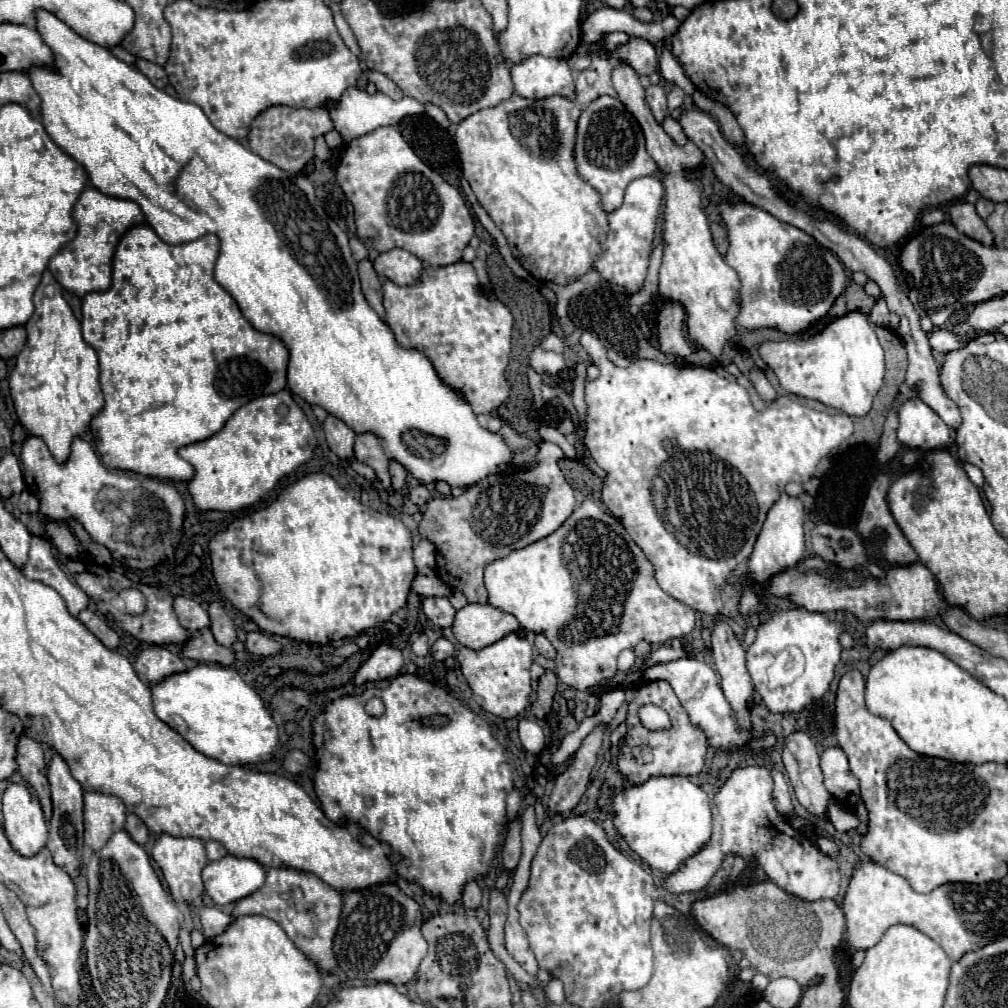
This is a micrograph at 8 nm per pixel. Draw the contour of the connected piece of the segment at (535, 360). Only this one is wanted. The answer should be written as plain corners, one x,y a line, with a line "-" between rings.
540,347
534,349
530,365
540,371
540,373
548,373
548,375
556,375
558,371
562,371
566,367
564,363
564,355
562,353
552,353
552,351
544,351

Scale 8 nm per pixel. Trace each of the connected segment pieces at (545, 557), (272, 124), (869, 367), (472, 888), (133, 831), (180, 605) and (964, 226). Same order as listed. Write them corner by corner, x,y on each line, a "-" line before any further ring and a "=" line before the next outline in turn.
584,501
578,509
574,509
574,513
548,537
524,547
524,549
518,549
518,551
512,551
508,557
504,559
498,559
494,563
490,563
486,567
486,573
484,573
484,581
486,581
486,587
488,587
488,601
490,605
506,611
506,613
512,613
516,615
516,619
520,621
520,625
526,629
526,631
532,631
532,633
542,633
550,639
550,643
556,647
556,675
558,679
572,687
572,689
588,689
592,685
596,685
598,681
602,679
610,679
616,675
616,659
620,655
620,651
624,649
632,649
636,647
640,641
648,641
652,645
660,645
660,643
666,643
668,639
676,639
676,637
686,637
692,629
694,629
694,621
696,621
696,611
684,603
680,603
678,599
672,599
668,593
664,593
660,589
660,585
656,583
654,579
654,567
652,563
646,559
646,555
642,553
642,549
634,543
634,539
628,535
628,531
622,527
622,523
618,519
614,519
600,503
596,501
=
274,105
260,113
254,123
252,131
248,135
250,149
258,153
262,159
268,159
270,163
276,163
280,169
298,173
312,157
314,157
314,141
318,135
324,135
334,129
332,117
326,107
320,109
294,109
284,105
=
860,311
838,317
814,337
778,343
766,341
760,345
760,357
778,375
780,385
786,391
808,399
834,401
836,409
856,417
862,417
870,411
872,399
882,387
884,351
868,323
868,317
=
468,883
466,889
464,889
464,895
462,895
462,903
466,909
478,909
480,907
480,901
482,901
482,891
478,887
478,883
=
132,813
126,819
126,831
128,831
128,835
132,835
132,841
136,841
140,845
144,845
148,841
148,829
146,829
146,825
142,823
142,819
138,819
=
176,597
174,599
174,611
176,611
182,627
188,629
188,631
198,631
198,629
210,625
206,609
200,603
192,601
192,599
=
956,203
950,207
950,221
954,223
954,227
968,235
970,239
976,239
978,243
984,243
984,245
994,245
994,235
992,231
988,231
986,223
982,217
978,217
974,205
970,203

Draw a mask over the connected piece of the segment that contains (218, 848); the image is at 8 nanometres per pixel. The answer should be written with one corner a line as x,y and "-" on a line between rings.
206,841
204,845
206,845
206,855
208,855
208,859
210,859
210,861
222,859
222,857
228,853
228,851
224,849
224,845
222,845
222,843
218,843
218,841

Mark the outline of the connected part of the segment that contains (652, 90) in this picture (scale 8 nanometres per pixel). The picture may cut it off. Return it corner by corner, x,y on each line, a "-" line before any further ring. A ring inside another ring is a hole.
652,85
646,89
646,101
650,105
650,111
654,113
656,121
662,123
668,115
668,109
666,109
666,91
662,89
662,85

